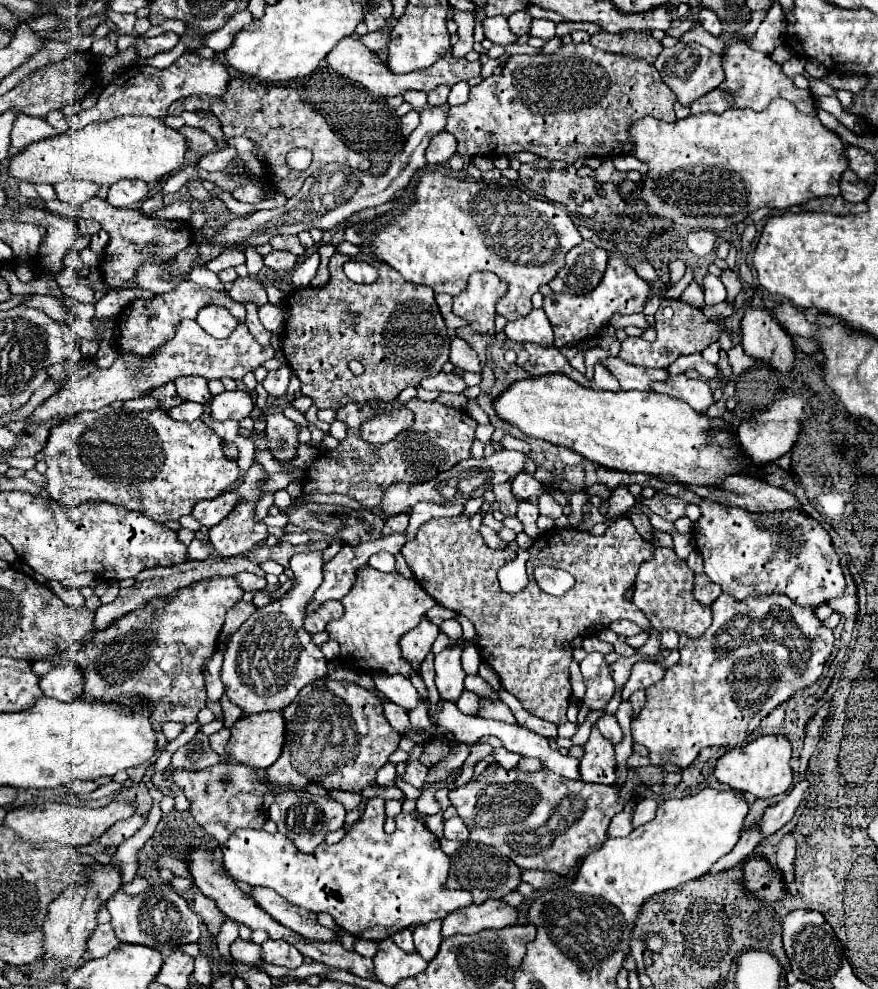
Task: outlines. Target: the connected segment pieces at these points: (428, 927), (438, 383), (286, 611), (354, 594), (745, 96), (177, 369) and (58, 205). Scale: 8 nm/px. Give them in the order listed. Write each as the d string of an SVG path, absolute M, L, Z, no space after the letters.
M429 921L425 925L417 925L413 931L415 949L425 961L433 961L441 945L441 921Z
M437 373L435 377L429 377L425 381L421 381L421 387L423 389L429 389L429 391L449 391L449 393L461 393L467 385L461 377L453 375L453 373Z
M321 551L293 555L291 571L295 583L289 589L287 599L279 599L267 607L257 609L229 639L221 679L225 683L227 697L247 715L261 711L281 711L307 683L325 675L327 659L321 649L311 643L311 635L303 629L303 611L323 581L323 563Z
M369 565L361 567L357 573L357 581L353 589L341 599L345 607L345 617L335 619L327 625L327 633L341 647L341 661L351 669L361 669L367 673L383 673L383 675L417 675L413 667L401 657L399 641L401 637L421 621L429 607L435 605L433 597L429 597L417 581L405 579L397 571L381 573Z
M735 41L723 51L723 69L725 69L725 81L707 93L705 97L691 103L691 113L723 113L727 109L739 109L749 107L755 111L763 111L769 107L773 99L787 99L791 101L799 111L805 115L815 115L815 99L809 89L797 89L791 79L787 79L781 73L781 67L769 57L755 49L751 49L745 41Z
M185 319L177 325L177 335L169 343L165 343L155 355L147 359L139 359L133 355L123 355L115 359L115 363L109 369L99 369L91 373L85 379L71 381L65 387L59 389L59 393L51 395L43 405L37 407L27 417L27 423L41 423L49 419L69 419L79 411L95 411L101 407L107 407L109 403L121 399L135 399L141 393L155 389L167 381L173 381L181 375L199 375L205 379L243 379L247 371L257 369L261 363L275 357L275 349L271 345L259 345L257 339L251 335L245 323L239 323L237 329L227 339L215 339L205 329L201 329L193 319Z
M91 197L89 201L85 201L85 205L79 205L79 207L65 205L61 199L47 201L45 205L55 215L65 215L71 219L83 217L83 219L93 219L93 221L101 223L101 229L109 233L109 243L105 247L99 269L101 269L103 281L107 281L107 285L111 285L111 287L121 287L123 281L133 279L135 269L145 261L167 261L177 251L185 249L187 241L193 237L193 231L191 231L191 227L187 227L185 221L159 221L153 217L141 217L139 211L117 209L101 197Z

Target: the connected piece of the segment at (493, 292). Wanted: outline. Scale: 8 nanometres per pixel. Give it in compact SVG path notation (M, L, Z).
M473 273L467 289L455 297L453 313L467 321L477 333L493 335L495 331L495 303L505 289L505 283L495 273Z

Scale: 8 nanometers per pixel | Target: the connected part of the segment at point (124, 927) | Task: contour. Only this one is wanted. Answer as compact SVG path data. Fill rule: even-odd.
M157 885L151 891L139 893L135 897L121 889L107 901L111 913L111 925L115 935L123 943L139 943L159 951L175 951L185 943L195 943L199 939L199 915L187 905L187 901L169 885Z

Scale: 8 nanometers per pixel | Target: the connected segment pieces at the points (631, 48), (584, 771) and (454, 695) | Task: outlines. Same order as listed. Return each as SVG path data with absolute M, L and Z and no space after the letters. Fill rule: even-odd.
M599 31L591 37L591 45L609 53L629 53L643 61L655 61L663 51L661 41L657 41L651 31L623 31L623 33L605 33Z
M597 729L591 731L589 741L585 743L585 753L579 763L581 779L587 783L615 783L615 745L601 739Z
M459 639L457 645L445 647L441 653L435 655L435 685L439 695L447 701L457 701L463 691L465 673L461 669L461 653L465 649L465 641Z

